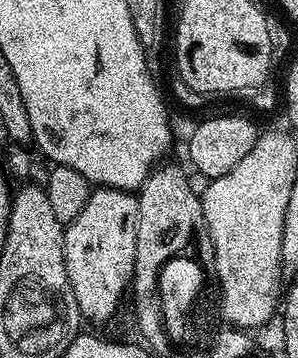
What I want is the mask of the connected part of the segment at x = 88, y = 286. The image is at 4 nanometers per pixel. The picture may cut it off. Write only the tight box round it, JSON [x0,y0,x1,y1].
[63,186,139,323]

